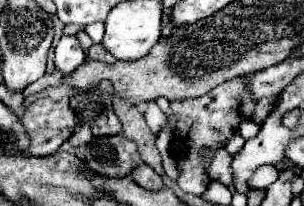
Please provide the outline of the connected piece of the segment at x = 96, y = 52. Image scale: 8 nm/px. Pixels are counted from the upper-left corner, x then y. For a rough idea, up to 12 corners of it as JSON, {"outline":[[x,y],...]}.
{"outline":[[102,44],[90,48],[90,58],[106,64],[114,64],[110,52],[102,48]]}

